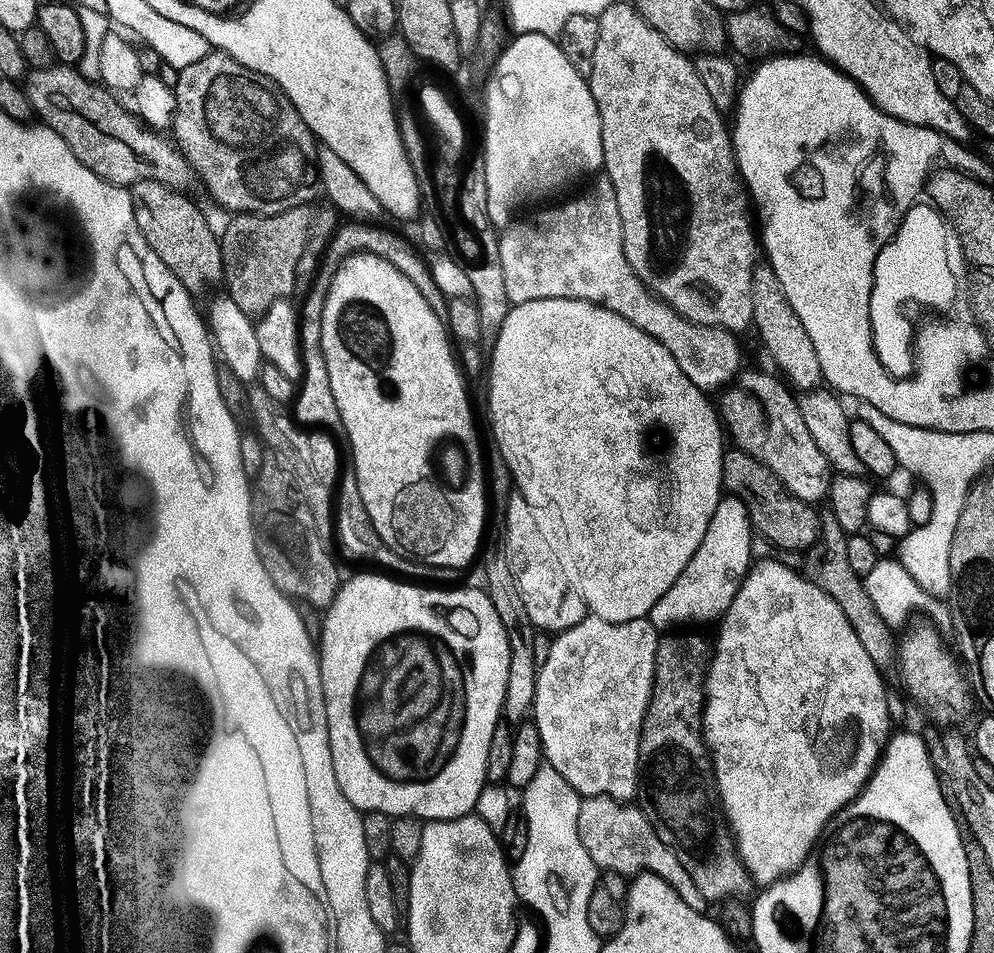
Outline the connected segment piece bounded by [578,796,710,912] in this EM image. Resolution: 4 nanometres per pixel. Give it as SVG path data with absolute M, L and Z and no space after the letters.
M585 796L581 799L578 810L578 838L582 838L582 846L586 846L597 869L604 872L617 872L618 875L625 878L633 878L644 872L658 874L658 878L665 880L676 891L678 898L682 898L682 902L686 902L686 906L690 906L690 910L704 912L710 902L706 898L702 898L702 890L698 890L698 886L694 886L694 878L690 878L690 874L686 874L686 866L682 866L682 862L678 862L674 850L670 850L660 841L644 811L639 807L636 807L637 809L632 807L636 806L609 796Z

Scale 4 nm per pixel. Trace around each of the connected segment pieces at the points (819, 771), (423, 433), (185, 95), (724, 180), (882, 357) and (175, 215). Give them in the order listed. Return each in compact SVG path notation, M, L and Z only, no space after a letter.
M764 560L753 563L747 576L734 594L730 606L724 611L719 621L720 633L714 636L712 663L708 666L708 676L704 680L704 742L708 755L712 757L712 773L716 776L718 804L722 815L728 822L730 835L736 842L736 852L744 868L757 885L767 886L775 880L781 880L799 868L808 857L818 841L823 837L828 823L837 816L850 801L857 796L872 771L880 763L884 754L884 745L890 735L890 721L887 714L887 694L889 689L884 686L885 678L876 668L874 662L866 654L854 629L850 626L841 606L834 599L819 589L814 582L804 576L803 571L787 568L776 560Z
M356 252L345 258L341 268L334 274L333 284L326 295L325 309L322 310L322 354L326 362L326 372L330 374L330 390L334 390L334 402L337 403L338 414L342 418L342 432L343 435L348 435L348 444L352 447L350 468L356 473L362 506L366 506L366 514L370 514L370 522L374 522L378 538L386 547L394 552L401 552L404 556L419 558L434 566L450 566L453 570L461 570L475 556L477 559L485 539L486 456L483 451L480 453L480 440L476 437L476 424L472 421L472 408L468 405L468 392L464 389L464 380L460 377L460 368L456 365L455 354L452 353L453 341L445 321L441 313L439 316L432 309L431 302L420 293L419 286L411 278L413 277L407 271L401 271L399 267L373 253Z
M209 50L198 62L193 62L190 66L179 69L177 84L174 89L176 93L176 113L172 116L171 135L174 143L180 152L192 163L192 169L196 172L199 183L208 187L208 192L224 208L229 208L229 213L239 214L241 212L261 212L274 214L287 208L296 208L299 204L308 204L318 196L318 165L316 163L316 150L318 141L312 132L302 122L298 110L286 98L286 94L279 88L273 86L269 81L263 79L260 73L242 66L233 56L227 56L225 52L219 50Z
M613 2L606 6L606 10L602 10L598 17L598 47L594 53L594 70L590 70L586 79L600 119L603 171L606 179L614 186L614 194L618 198L626 258L641 282L690 322L711 328L725 328L733 334L741 334L747 328L749 331L752 324L752 272L758 263L758 232L754 227L754 212L750 207L749 193L740 178L740 170L736 167L729 125L714 106L714 102L710 102L710 93L706 91L706 86L702 86L702 78L698 78L695 63L687 58L689 57L683 51L671 45L654 26L650 26L631 3Z
M918 202L903 216L898 230L875 259L872 267L870 318L872 345L879 362L891 376L907 378L913 373L914 325L903 316L904 304L916 304L932 310L951 311L952 276L944 260L944 217L938 208L926 202Z
M143 180L131 185L134 218L138 222L138 230L142 230L142 238L166 262L170 274L186 286L186 290L194 298L207 290L211 284L221 283L224 267L220 253L220 241L217 229L208 225L204 212L183 192L175 192L170 186L162 186L157 180Z

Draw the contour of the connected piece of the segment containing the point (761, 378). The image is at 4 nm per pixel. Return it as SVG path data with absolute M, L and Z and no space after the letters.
M744 370L719 393L718 415L735 447L769 468L782 482L784 491L816 506L827 497L834 473L828 467L826 454L810 438L797 397L792 395L793 389L779 375Z

